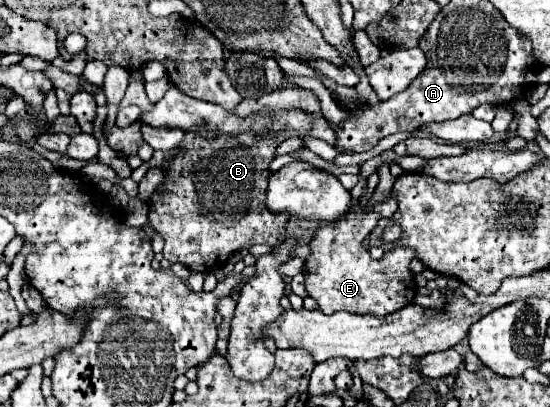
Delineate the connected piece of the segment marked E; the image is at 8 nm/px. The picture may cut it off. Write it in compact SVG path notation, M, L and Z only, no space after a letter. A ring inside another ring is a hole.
M390 193L382 203L370 205L370 199L354 203L342 221L318 225L308 245L310 255L304 263L304 277L306 291L318 301L322 313L394 313L414 303L416 283L410 261L416 257L415 251L410 247L395 247L385 252L380 260L373 259L368 253L370 231L382 217L392 217L396 209L398 205Z

